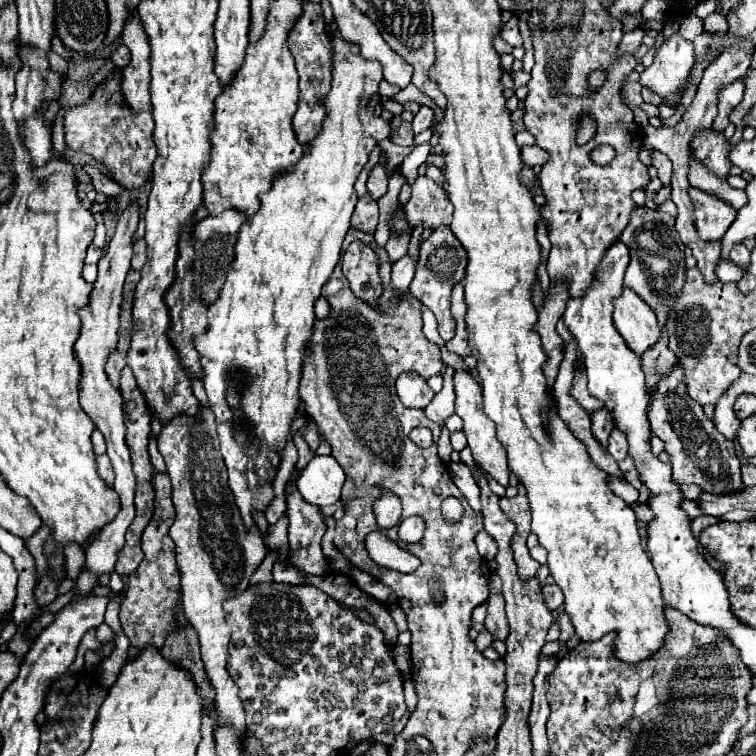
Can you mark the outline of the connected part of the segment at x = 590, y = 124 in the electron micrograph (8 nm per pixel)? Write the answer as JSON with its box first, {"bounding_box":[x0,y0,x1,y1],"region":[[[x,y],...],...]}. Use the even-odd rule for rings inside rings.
{"bounding_box":[578,118,596,144],"region":[[[584,118],[582,120],[582,126],[580,126],[580,130],[578,130],[578,144],[586,144],[592,136],[594,136],[594,132],[596,132],[596,124],[594,124],[594,120],[592,118]]]}

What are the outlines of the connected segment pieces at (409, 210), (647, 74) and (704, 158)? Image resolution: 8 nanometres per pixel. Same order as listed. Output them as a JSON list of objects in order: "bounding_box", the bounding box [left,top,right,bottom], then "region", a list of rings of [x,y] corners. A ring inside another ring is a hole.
[{"bounding_box":[404,176,452,228],"region":[[[420,176],[420,178],[416,178],[412,182],[412,194],[410,194],[404,210],[406,210],[408,222],[412,226],[422,224],[424,228],[438,228],[440,224],[452,224],[452,206],[450,206],[450,200],[448,200],[444,188],[440,184],[436,184],[434,180],[430,180],[428,176]]]},{"bounding_box":[640,32,694,104],"region":[[[680,32],[672,34],[654,54],[654,64],[646,68],[640,76],[642,86],[652,88],[662,96],[662,102],[668,104],[668,98],[674,98],[674,90],[682,84],[682,78],[694,66],[694,48],[692,42],[682,38]]]},{"bounding_box":[694,130,732,180],"region":[[[706,130],[694,138],[694,156],[700,164],[704,164],[712,174],[716,174],[720,180],[728,178],[728,170],[732,166],[730,158],[730,144],[722,136],[722,132],[714,134],[712,130]]]}]

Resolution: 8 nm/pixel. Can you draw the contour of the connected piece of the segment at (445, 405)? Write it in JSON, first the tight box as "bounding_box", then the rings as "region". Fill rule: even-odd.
{"bounding_box":[424,368,455,424],"region":[[[452,368],[446,370],[444,374],[444,386],[442,390],[434,396],[434,400],[428,405],[428,408],[424,408],[426,416],[436,422],[436,424],[442,424],[446,418],[450,418],[455,413],[455,390],[454,384],[452,384]]]}

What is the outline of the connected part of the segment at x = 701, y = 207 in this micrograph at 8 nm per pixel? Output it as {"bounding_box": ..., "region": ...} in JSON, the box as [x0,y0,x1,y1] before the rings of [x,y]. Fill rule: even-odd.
{"bounding_box":[690,188,736,242],"region":[[[690,188],[690,196],[694,198],[694,206],[696,206],[694,218],[700,238],[704,242],[722,240],[722,236],[736,218],[736,210],[698,188]]]}

